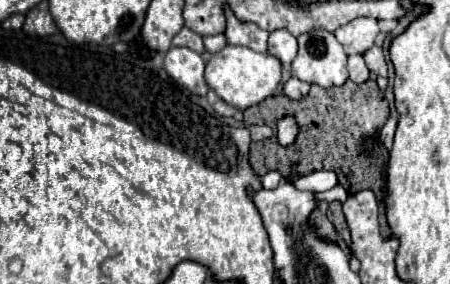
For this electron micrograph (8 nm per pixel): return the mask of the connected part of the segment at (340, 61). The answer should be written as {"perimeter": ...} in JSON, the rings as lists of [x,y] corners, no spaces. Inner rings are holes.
{"perimeter":[[[311,30],[299,40],[299,54],[293,60],[293,74],[323,88],[341,86],[347,80],[347,56],[337,38],[323,30]]]}

